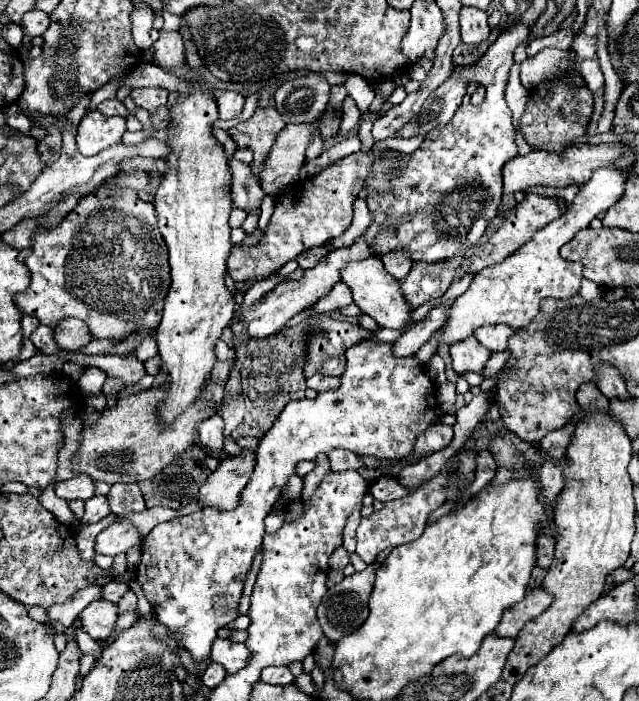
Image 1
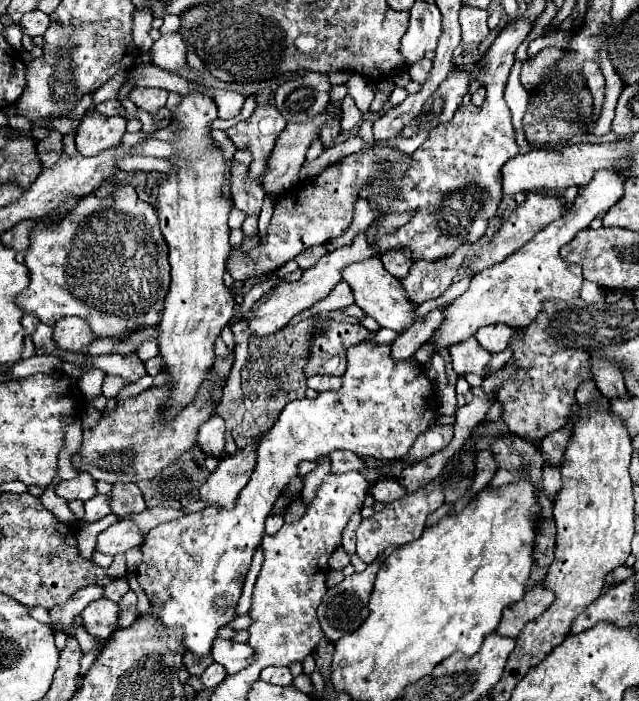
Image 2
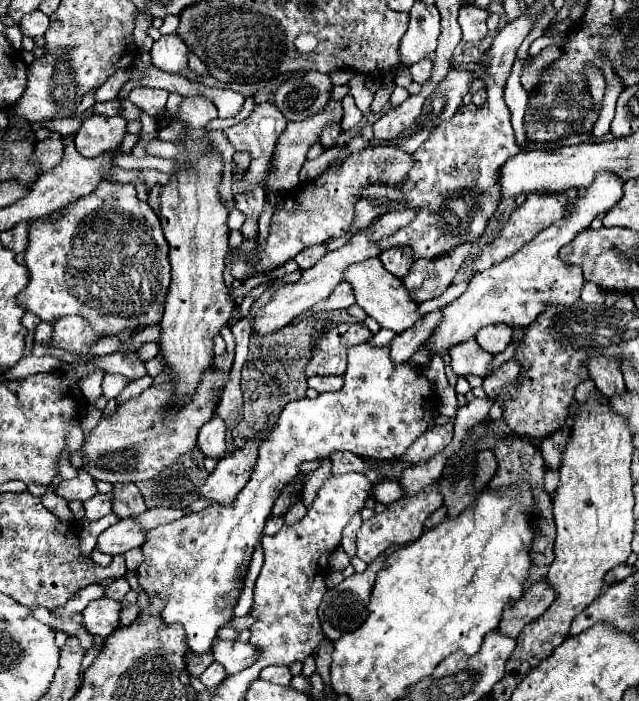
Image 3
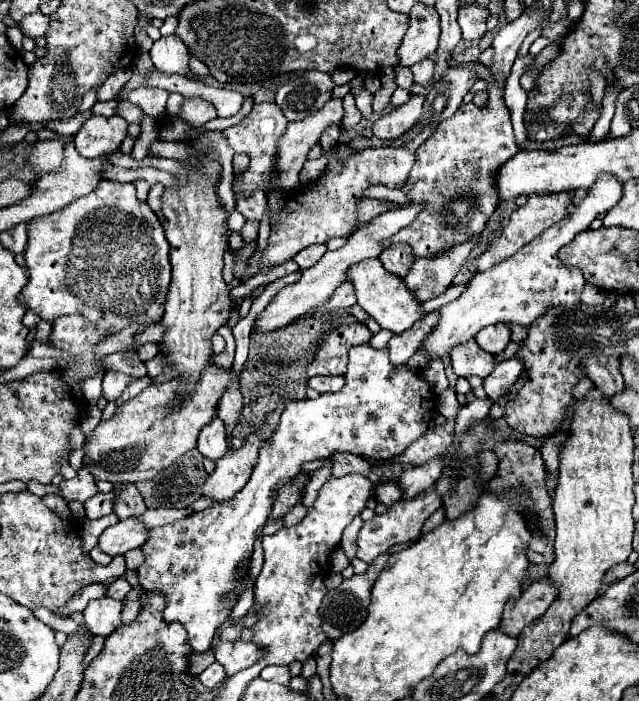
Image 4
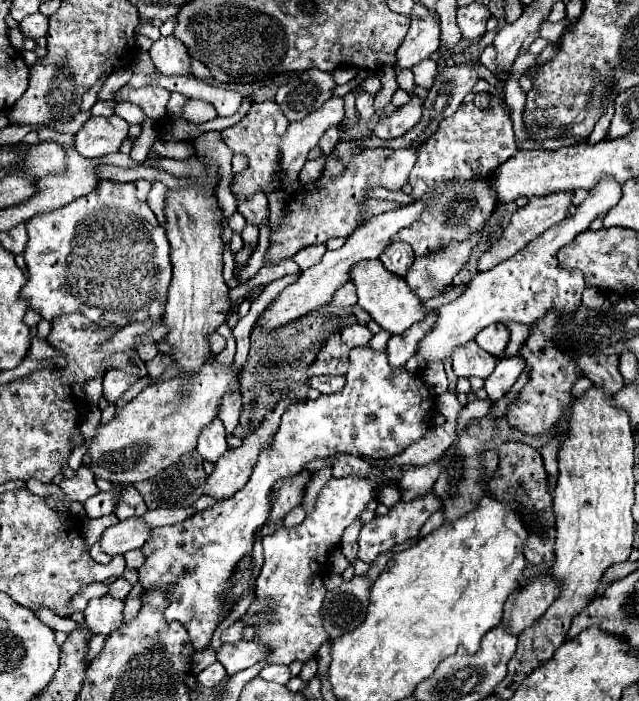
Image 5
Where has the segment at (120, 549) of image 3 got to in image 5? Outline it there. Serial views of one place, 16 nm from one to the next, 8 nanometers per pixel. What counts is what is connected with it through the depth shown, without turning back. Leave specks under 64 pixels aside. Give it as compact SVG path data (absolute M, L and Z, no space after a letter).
M140 518L122 520L104 530L100 536L100 548L110 554L126 554L128 550L142 548L150 540L150 528Z

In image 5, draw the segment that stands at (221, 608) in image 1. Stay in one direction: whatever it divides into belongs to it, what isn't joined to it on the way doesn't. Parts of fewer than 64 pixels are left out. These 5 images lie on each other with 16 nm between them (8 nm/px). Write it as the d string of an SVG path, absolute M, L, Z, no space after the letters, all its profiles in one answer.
M352 348L350 352L350 366L346 374L346 386L336 394L322 394L318 400L300 400L292 402L286 412L282 414L280 426L272 438L272 444L268 444L258 458L258 464L254 466L254 472L248 480L248 484L236 492L230 500L216 502L212 508L206 508L202 512L196 512L188 520L160 526L152 530L152 540L144 544L144 556L146 562L138 568L140 584L144 590L162 590L168 596L168 608L164 610L166 620L176 620L184 624L190 636L190 644L196 652L202 652L210 648L214 630L228 618L234 598L230 598L226 592L234 588L234 574L246 556L252 554L254 540L258 538L262 526L266 524L270 516L272 506L272 494L278 480L284 480L286 476L296 476L302 472L302 466L316 458L328 458L336 452L350 452L356 456L370 456L374 460L380 458L392 458L404 452L412 442L422 438L430 426L430 420L434 416L436 398L430 390L430 386L416 374L408 372L406 368L392 368L388 364L386 350L372 350L368 348Z

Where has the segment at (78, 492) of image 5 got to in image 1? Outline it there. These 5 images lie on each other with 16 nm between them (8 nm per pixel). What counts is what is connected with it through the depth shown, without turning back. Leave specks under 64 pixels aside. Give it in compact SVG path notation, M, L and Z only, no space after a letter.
M74 476L70 480L54 484L54 492L58 498L64 500L74 500L74 498L88 500L94 496L94 482L88 480L88 476Z

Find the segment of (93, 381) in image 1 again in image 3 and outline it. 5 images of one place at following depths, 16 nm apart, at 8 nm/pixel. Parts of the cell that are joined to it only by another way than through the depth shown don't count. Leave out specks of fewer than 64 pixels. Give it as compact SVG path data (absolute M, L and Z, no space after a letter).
M94 370L92 374L80 380L80 390L86 396L86 400L94 402L98 396L102 396L102 378L104 378L104 372Z

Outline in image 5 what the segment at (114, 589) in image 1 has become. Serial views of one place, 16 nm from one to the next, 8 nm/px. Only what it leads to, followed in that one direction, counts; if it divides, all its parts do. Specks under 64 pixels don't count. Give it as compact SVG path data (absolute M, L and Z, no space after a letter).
M120 576L120 578L116 578L116 580L110 584L110 588L108 588L108 596L118 598L118 600L124 600L124 598L128 596L130 590L132 590L132 586L128 584L128 580L126 580L124 576Z

